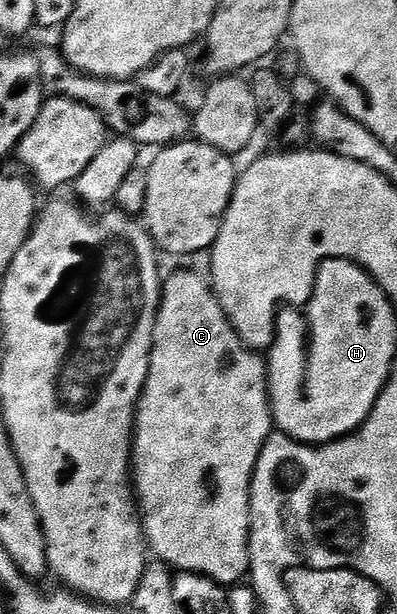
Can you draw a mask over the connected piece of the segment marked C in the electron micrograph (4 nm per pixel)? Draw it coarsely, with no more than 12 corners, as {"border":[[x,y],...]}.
{"border":[[162,283],[134,415],[153,557],[250,573],[268,366],[211,283]]}

